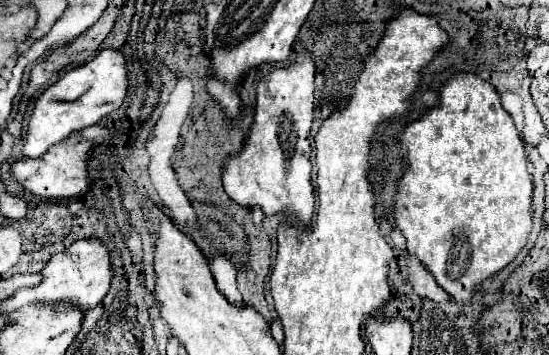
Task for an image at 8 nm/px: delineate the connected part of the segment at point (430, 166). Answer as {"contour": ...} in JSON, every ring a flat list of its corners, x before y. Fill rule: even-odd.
{"contour":[[459,71,455,75,451,75,439,89,439,103,431,109,427,109,417,121,411,121,403,127,403,131,397,137,397,143,401,147,407,149,405,161,403,161,403,175,397,179,397,195,395,195,395,205,393,205,393,221,399,227,399,231,405,237,407,243,407,251,417,255,417,259,431,271,431,275,435,277,435,281,457,301,469,301,471,293,475,287,479,287,479,283,483,283,485,279,489,279,491,275,499,273,505,265,509,265,515,255,525,247,527,237,533,229,533,219,531,219,531,195,533,195,533,181,529,175,529,159,527,159,527,151,525,145,515,129,515,123,511,119,511,115,501,107,499,101,499,93,495,91,495,87,491,83,487,83,485,79,481,79,477,73,467,73,467,71]]}

